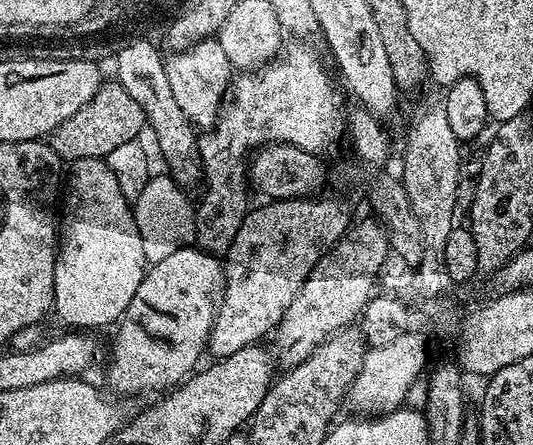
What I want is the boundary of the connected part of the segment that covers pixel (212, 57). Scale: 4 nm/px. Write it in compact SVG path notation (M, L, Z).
M209 37L170 56L172 58L166 59L167 75L181 112L185 112L185 116L190 118L192 126L196 128L213 127L233 81L233 67L221 44L214 37Z

